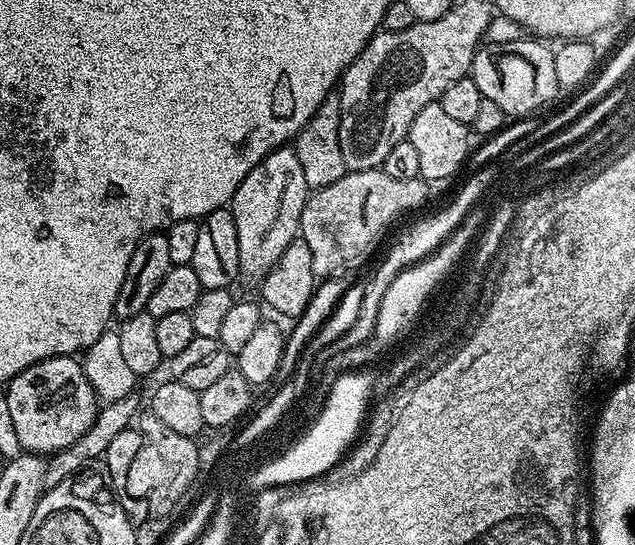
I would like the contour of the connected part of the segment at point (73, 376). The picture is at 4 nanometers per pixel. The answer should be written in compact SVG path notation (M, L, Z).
M75 355L51 356L48 360L22 370L6 385L6 397L18 442L21 449L28 454L55 454L69 448L86 434L86 430L90 430L98 413L96 391L86 378L83 363Z

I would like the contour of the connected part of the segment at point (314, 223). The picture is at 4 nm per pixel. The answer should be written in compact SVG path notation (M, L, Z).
M371 168L365 172L347 171L338 182L315 189L302 210L298 236L310 246L317 278L355 273L355 268L362 267L372 255L375 257L376 247L385 243L384 235L391 230L392 223L422 207L428 188L421 179L390 178L380 168Z

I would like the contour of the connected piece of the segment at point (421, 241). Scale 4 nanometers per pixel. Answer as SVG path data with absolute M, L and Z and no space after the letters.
M481 170L469 175L470 178L461 186L460 193L445 208L440 208L437 212L432 212L429 216L414 221L392 245L390 245L391 243L387 245L388 253L384 257L382 257L383 255L379 257L380 265L373 270L372 277L364 280L365 293L359 307L358 318L351 323L350 330L346 330L337 340L335 343L337 349L358 346L362 342L366 342L366 338L370 338L370 334L374 330L374 322L378 318L378 306L382 306L382 294L386 294L386 290L390 290L390 282L394 282L394 278L398 278L398 274L402 274L402 270L406 270L410 266L422 262L430 254L434 254L438 250L438 246L442 246L442 242L446 242L446 238L450 238L450 234L454 234L454 230L467 218L468 211L476 203L477 193L489 183L490 178L486 173L488 172Z

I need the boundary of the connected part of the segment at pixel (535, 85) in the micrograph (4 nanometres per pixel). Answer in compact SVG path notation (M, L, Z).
M525 38L518 42L485 43L476 49L476 57L472 60L471 78L484 98L494 102L494 106L498 106L509 117L523 118L529 114L539 113L539 108L546 107L555 96L558 96L556 79L554 78L553 49L547 48L544 44L547 43L536 38Z

